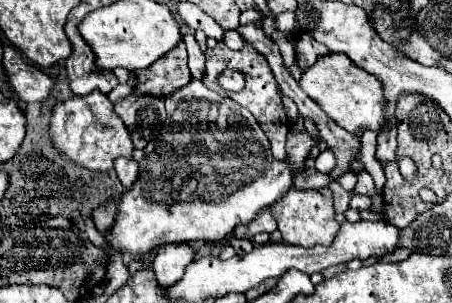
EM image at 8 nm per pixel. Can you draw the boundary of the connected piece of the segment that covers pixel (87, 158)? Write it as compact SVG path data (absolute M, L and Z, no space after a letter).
M97 90L87 96L75 96L67 102L59 102L53 108L51 138L55 148L69 156L75 164L99 172L111 170L115 158L131 158L133 152L133 142L125 124L121 124L121 118L113 112L113 104L109 102L109 98Z

